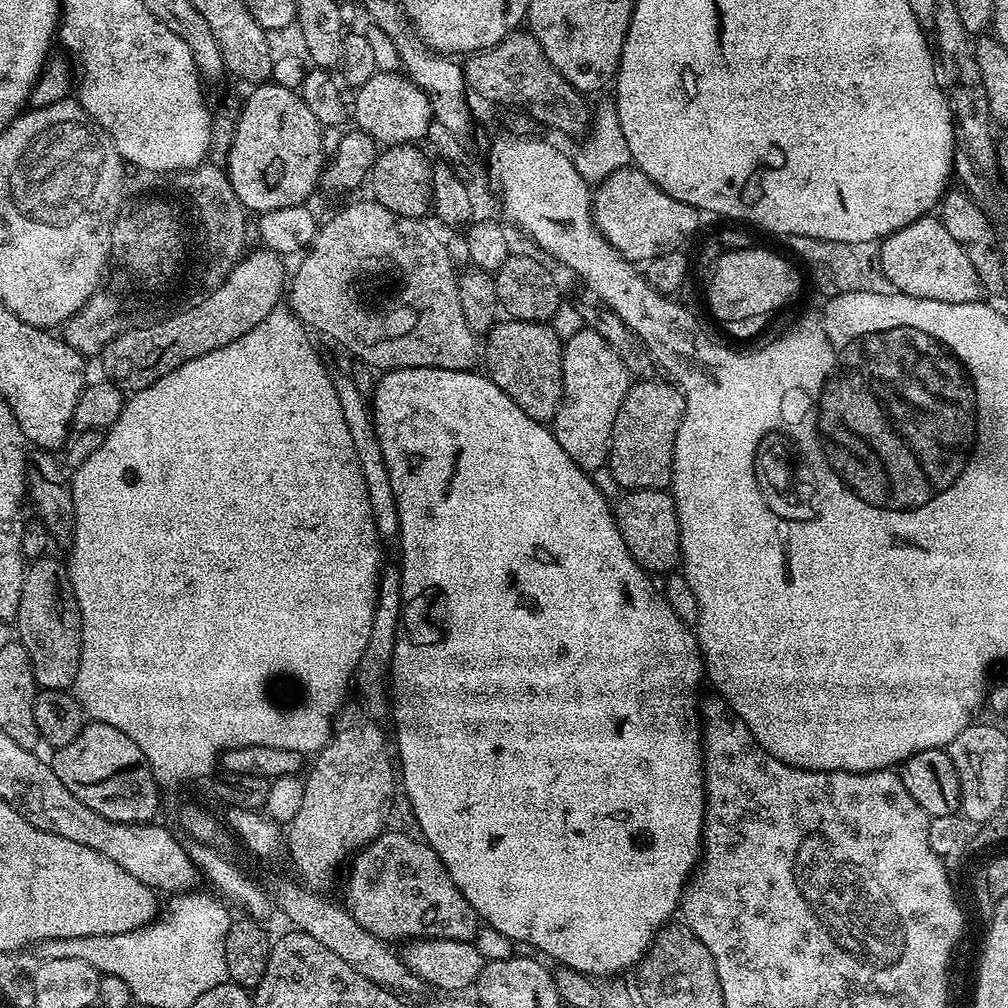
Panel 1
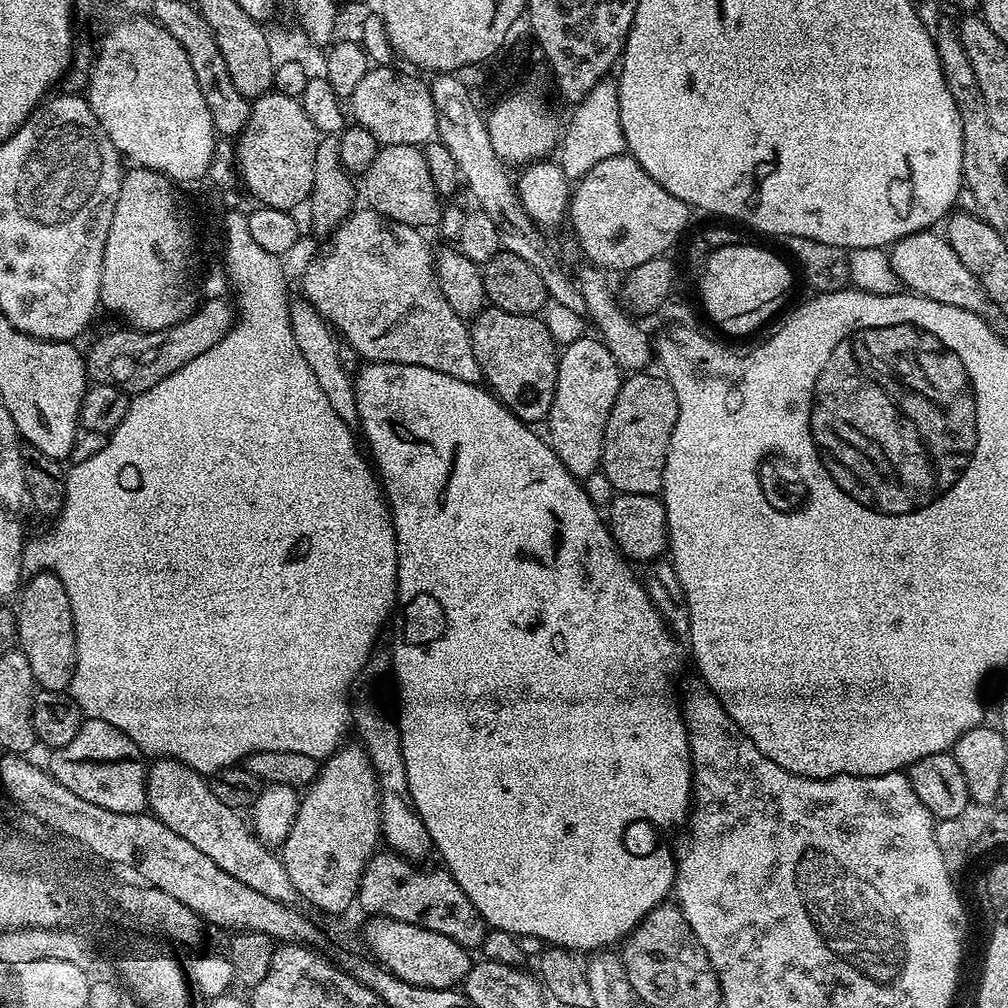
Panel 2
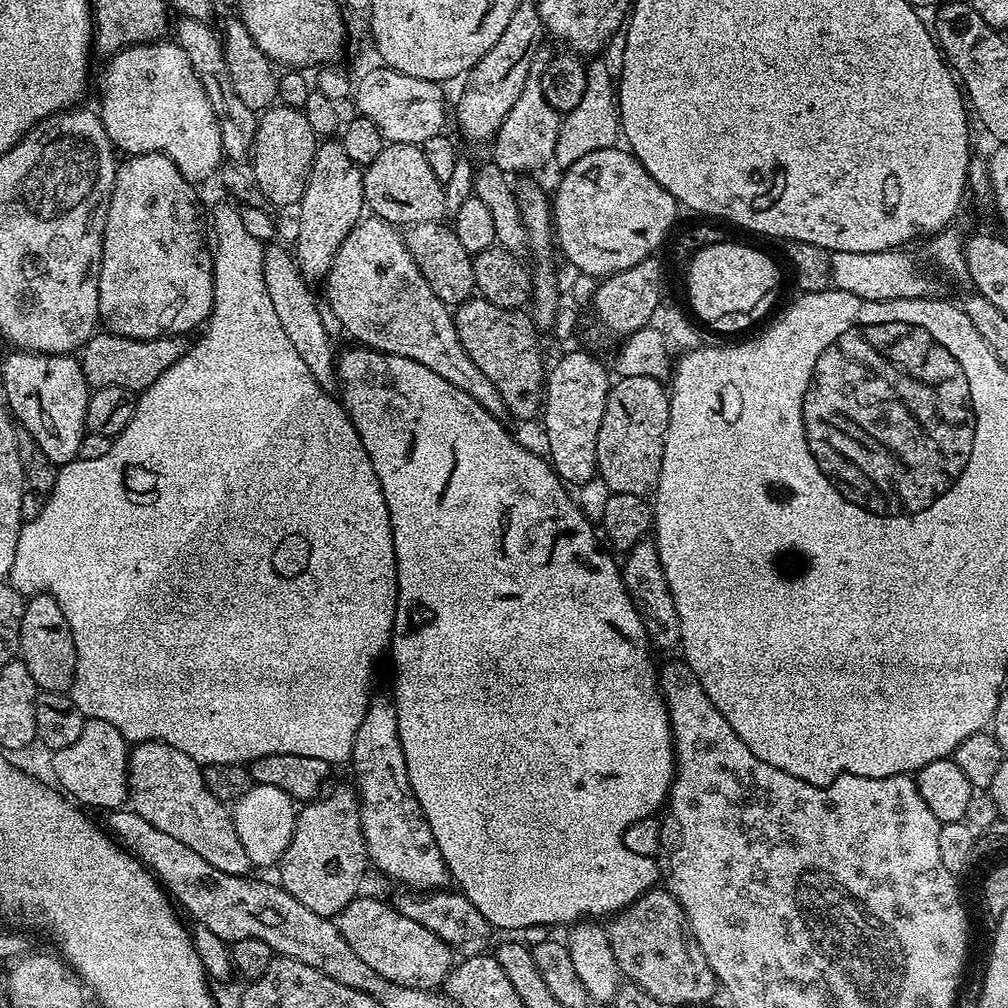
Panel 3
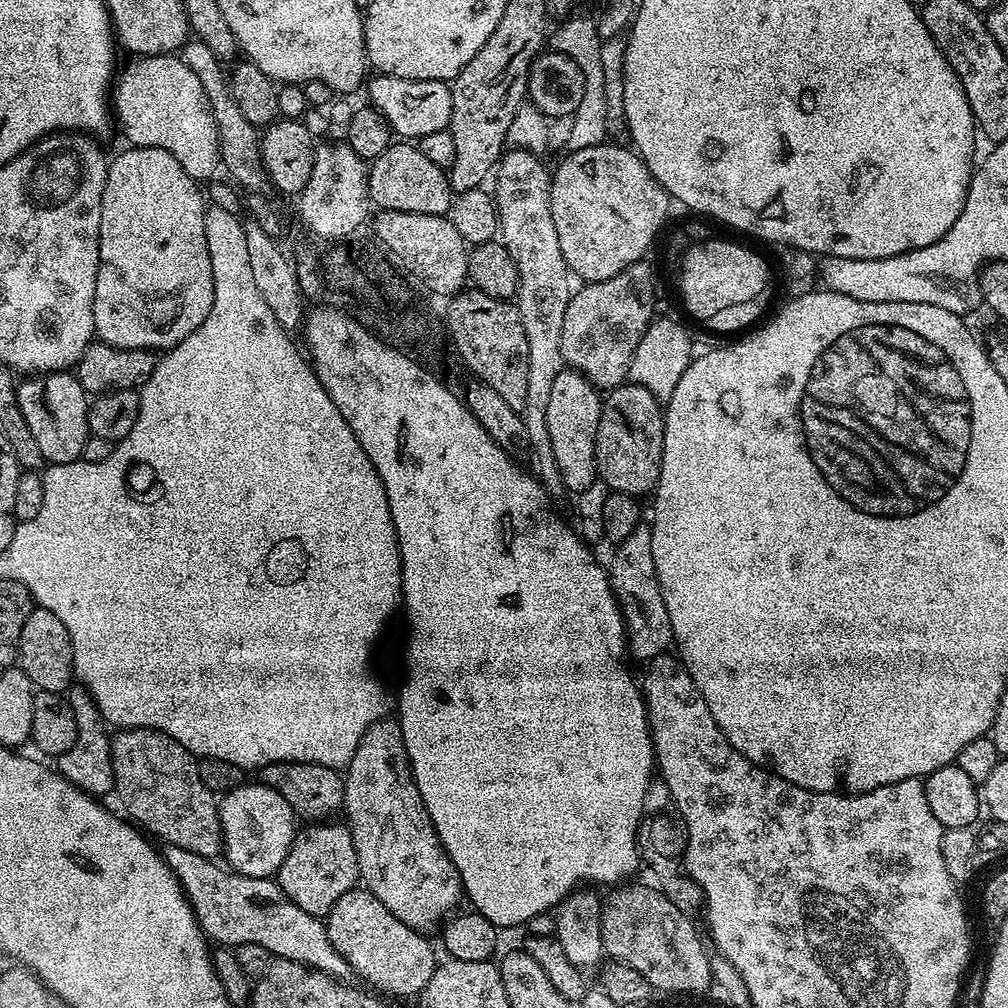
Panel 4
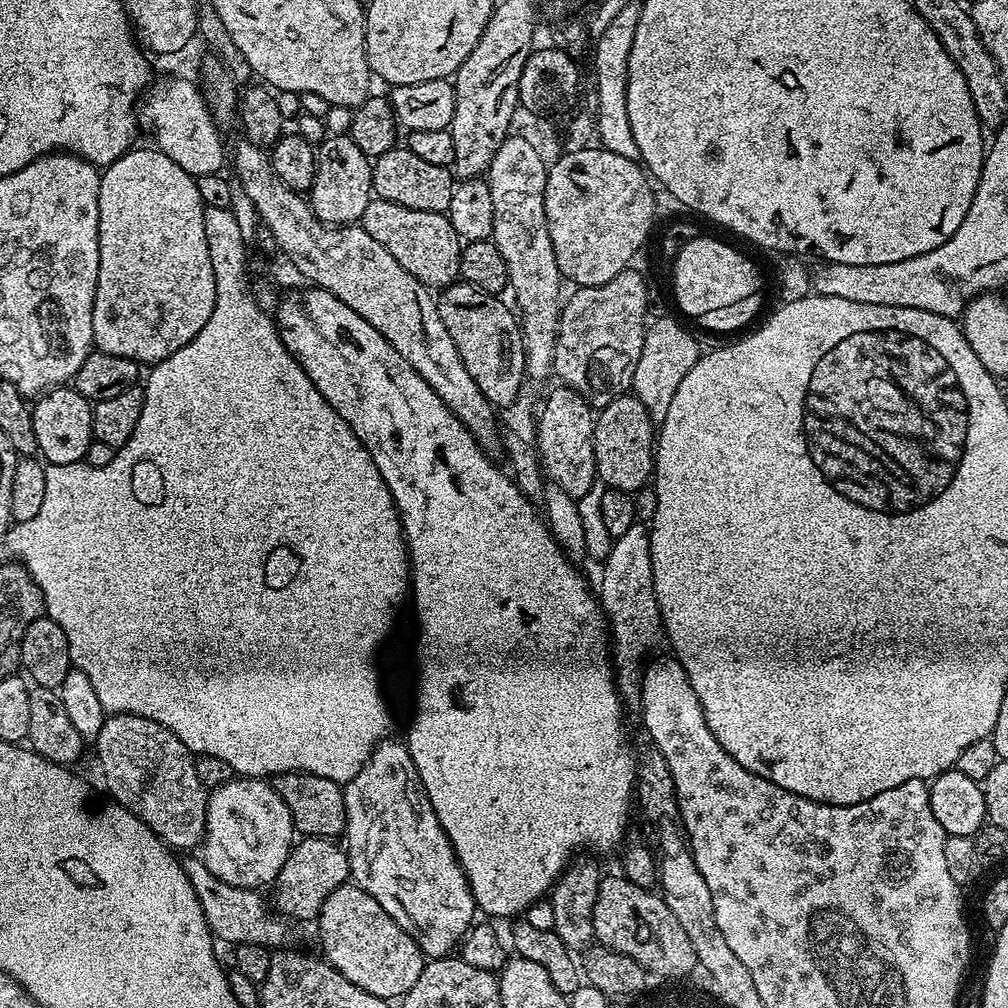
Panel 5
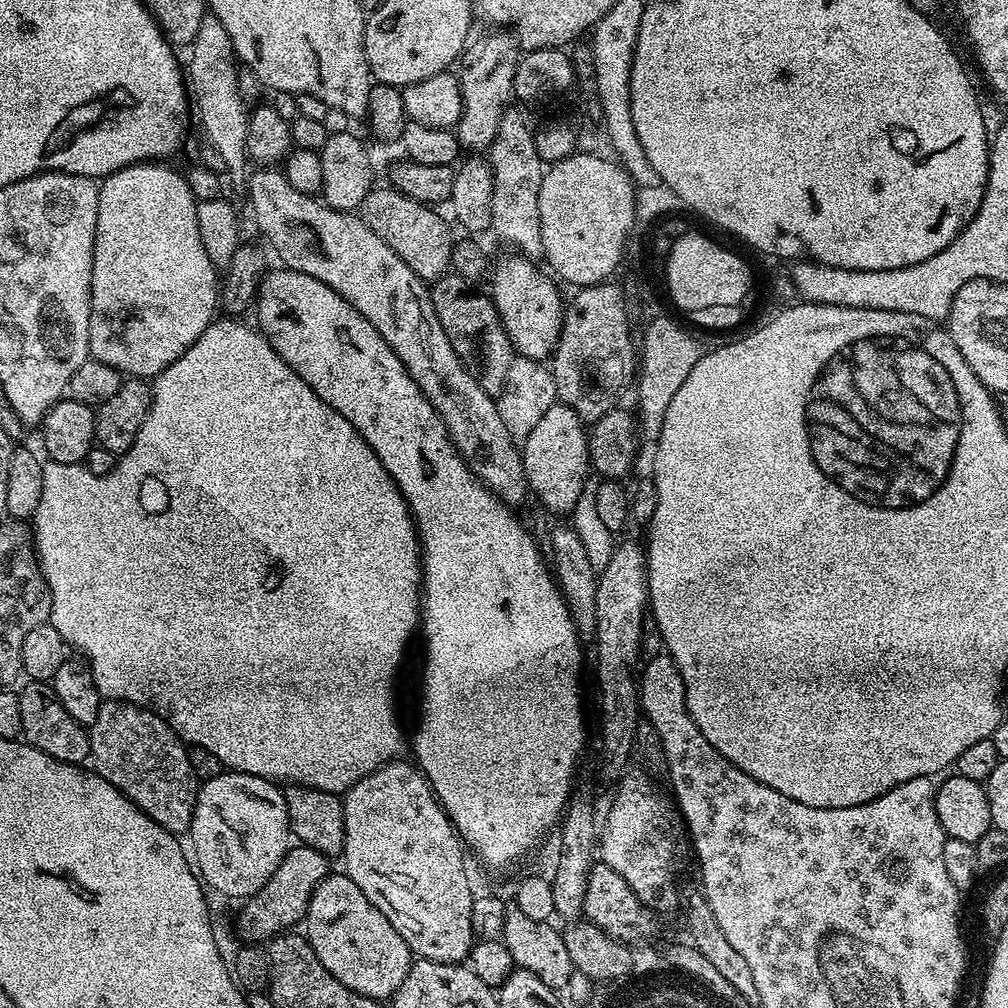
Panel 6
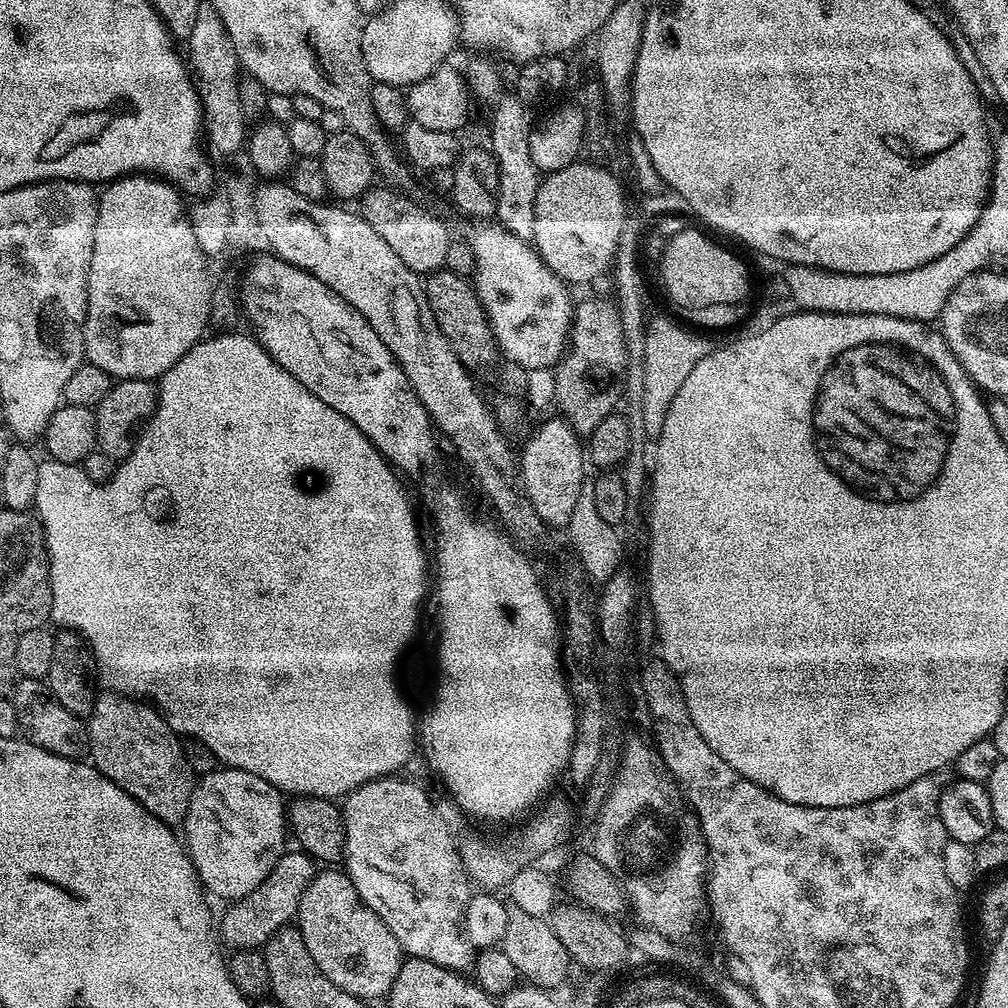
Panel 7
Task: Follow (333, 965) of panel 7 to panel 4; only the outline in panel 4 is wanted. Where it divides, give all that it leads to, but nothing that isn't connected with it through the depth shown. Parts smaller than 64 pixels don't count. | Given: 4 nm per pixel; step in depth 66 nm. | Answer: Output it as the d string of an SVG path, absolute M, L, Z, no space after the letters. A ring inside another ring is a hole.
M357 886L342 894L342 898L338 898L338 902L334 902L329 910L326 923L330 942L334 942L334 950L338 950L338 954L342 954L346 962L350 962L353 973L357 977L361 976L365 985L373 984L368 986L377 993L390 998L416 998L426 982L430 982L438 957L428 941L429 937L406 926L406 922L394 918L394 914L390 914L390 910L386 910L386 906L382 906L379 898L367 888Z

